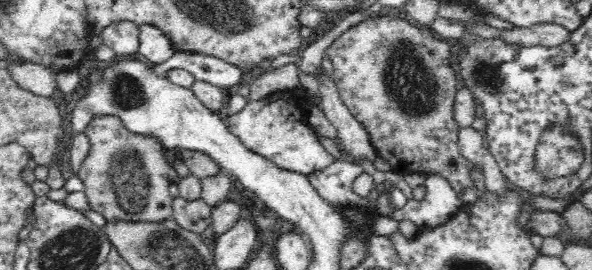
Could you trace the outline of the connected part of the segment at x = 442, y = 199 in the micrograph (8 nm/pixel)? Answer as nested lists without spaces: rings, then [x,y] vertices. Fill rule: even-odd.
[[[439,172],[425,174],[423,186],[426,193],[422,200],[410,199],[401,209],[395,208],[389,218],[401,221],[402,218],[413,221],[418,227],[434,226],[446,222],[464,204],[459,193],[450,181]]]

